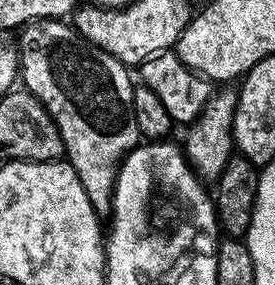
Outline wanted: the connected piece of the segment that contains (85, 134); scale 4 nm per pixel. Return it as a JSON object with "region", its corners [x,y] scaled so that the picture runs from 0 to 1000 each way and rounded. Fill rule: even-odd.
{"region":[[[138,67],[80,98],[73,98],[69,126],[76,123],[76,158],[69,154],[73,189],[73,288],[84,295],[87,316],[98,316],[142,347],[164,379],[178,389],[182,411],[200,425],[200,439],[222,470],[222,491],[236,512],[236,544],[244,568],[273,593],[273,607],[287,621],[287,635],[302,635],[302,663],[316,674],[316,691],[331,691],[331,719],[345,730],[356,758],[382,761],[407,744],[411,733],[411,656],[425,646],[425,596],[440,589],[440,572],[458,544],[502,512],[513,470],[491,439],[491,396],[484,393],[484,309],[487,281],[469,281],[473,239],[458,225],[440,221],[418,200],[404,200],[404,186],[389,186],[375,172],[360,172],[331,144],[305,137],[276,91],[244,84],[247,77],[222,67]]]}

